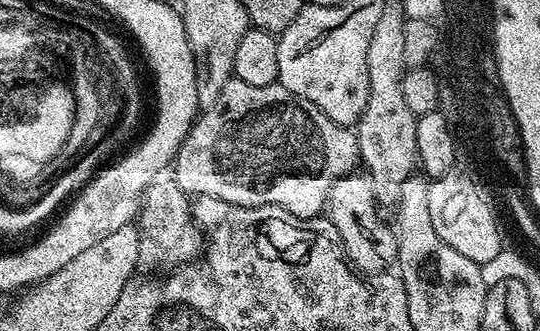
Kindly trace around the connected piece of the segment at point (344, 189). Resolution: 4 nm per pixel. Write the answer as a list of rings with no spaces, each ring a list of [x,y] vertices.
[[[367,174],[359,175],[343,176],[332,186],[328,196],[327,216],[341,234],[343,248],[352,265],[360,273],[377,274],[386,265],[386,260],[394,261],[397,258],[396,231],[392,227],[390,229],[377,214],[379,203],[372,180]]]

